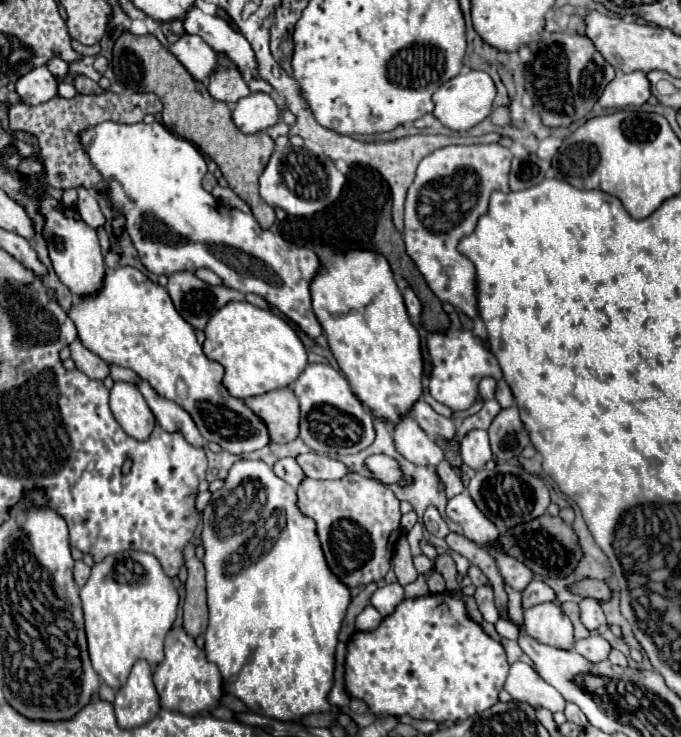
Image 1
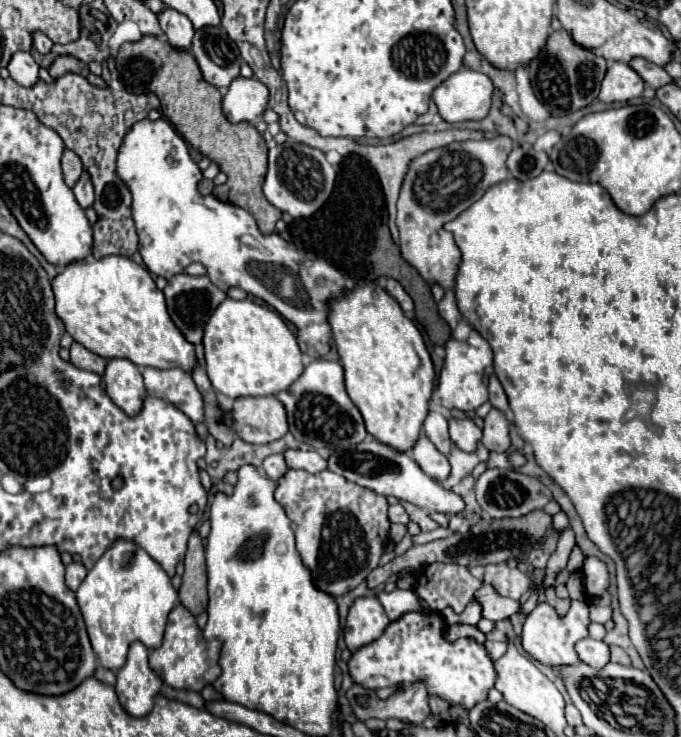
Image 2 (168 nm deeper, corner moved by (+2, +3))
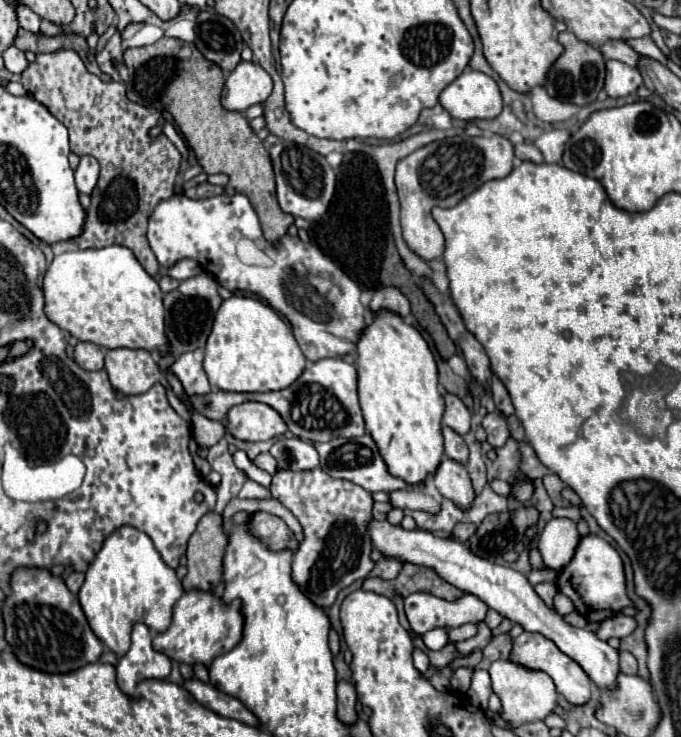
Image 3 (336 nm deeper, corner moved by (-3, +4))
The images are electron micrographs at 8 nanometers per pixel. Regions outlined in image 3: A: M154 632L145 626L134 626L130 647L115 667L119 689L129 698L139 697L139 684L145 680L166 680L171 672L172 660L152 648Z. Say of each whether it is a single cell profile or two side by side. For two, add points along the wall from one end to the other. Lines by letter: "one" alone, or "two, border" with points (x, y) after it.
A: one

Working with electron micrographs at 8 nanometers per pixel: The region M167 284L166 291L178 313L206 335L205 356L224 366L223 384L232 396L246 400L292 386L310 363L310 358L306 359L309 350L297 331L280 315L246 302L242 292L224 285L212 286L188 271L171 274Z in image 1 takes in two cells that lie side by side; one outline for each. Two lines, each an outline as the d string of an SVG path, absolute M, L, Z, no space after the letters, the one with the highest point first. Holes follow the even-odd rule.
M188 271L171 274L167 284L166 291L178 313L198 330L203 330L210 317L228 302L245 301L242 292L224 285L212 286Z
M228 302L210 317L203 332L206 335L203 342L205 356L224 366L223 384L232 396L240 398L240 400L266 394L277 388L292 386L311 361L310 358L306 359L309 350L302 344L297 331L286 320L271 310L258 308L250 302Z

